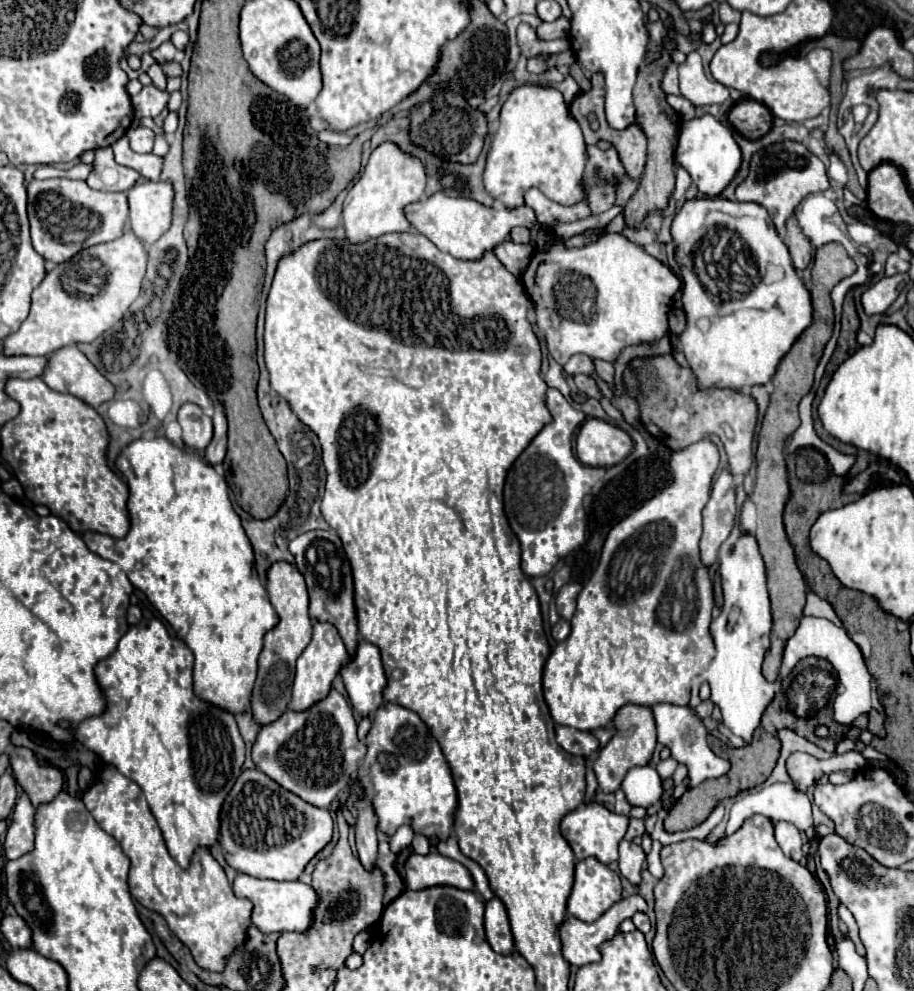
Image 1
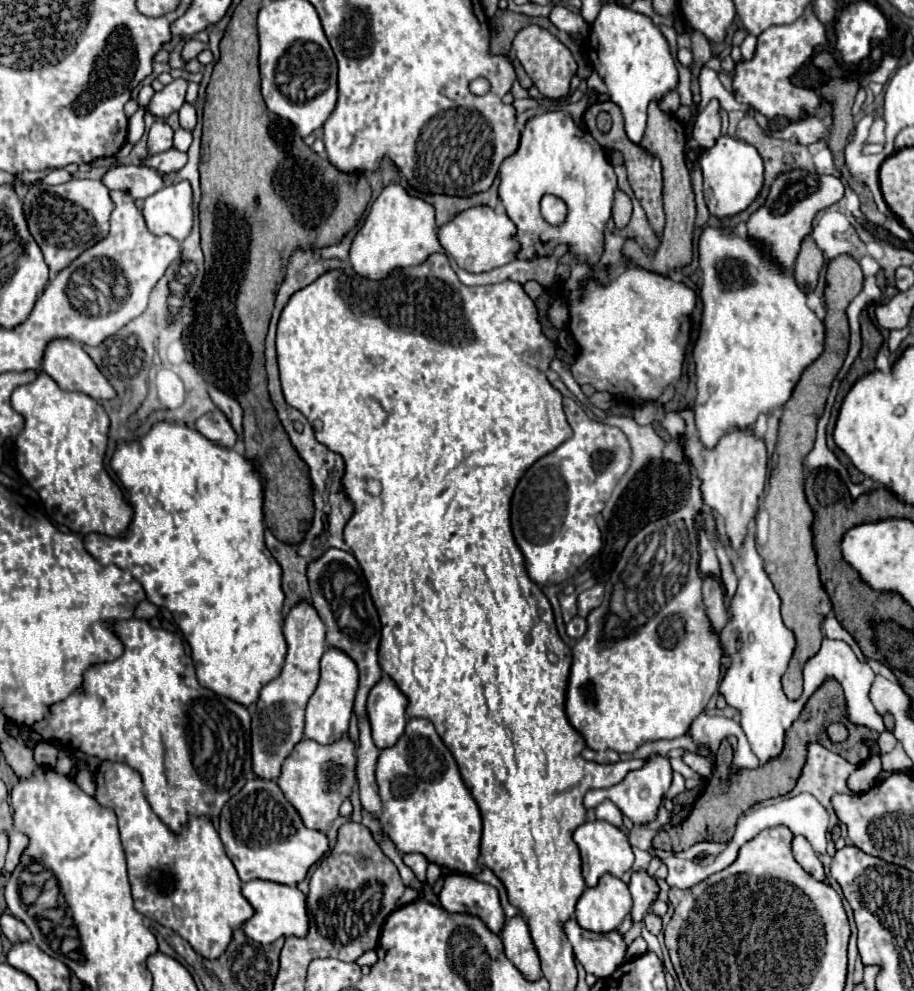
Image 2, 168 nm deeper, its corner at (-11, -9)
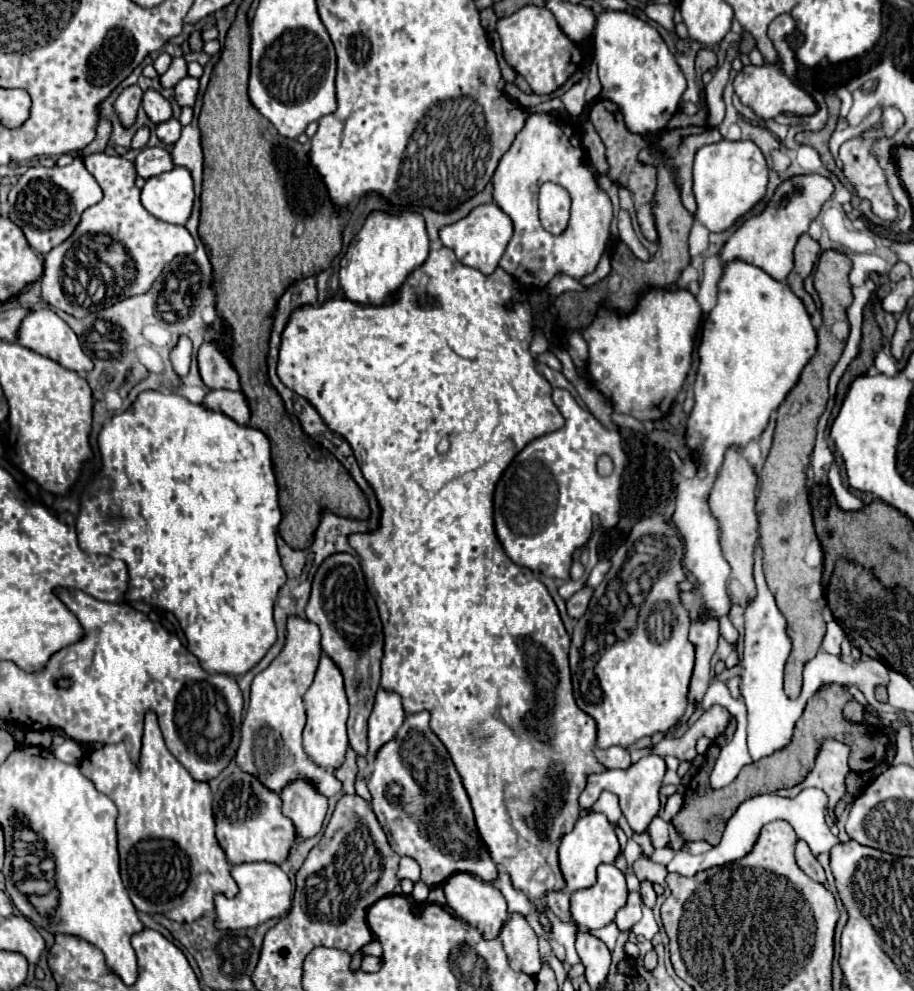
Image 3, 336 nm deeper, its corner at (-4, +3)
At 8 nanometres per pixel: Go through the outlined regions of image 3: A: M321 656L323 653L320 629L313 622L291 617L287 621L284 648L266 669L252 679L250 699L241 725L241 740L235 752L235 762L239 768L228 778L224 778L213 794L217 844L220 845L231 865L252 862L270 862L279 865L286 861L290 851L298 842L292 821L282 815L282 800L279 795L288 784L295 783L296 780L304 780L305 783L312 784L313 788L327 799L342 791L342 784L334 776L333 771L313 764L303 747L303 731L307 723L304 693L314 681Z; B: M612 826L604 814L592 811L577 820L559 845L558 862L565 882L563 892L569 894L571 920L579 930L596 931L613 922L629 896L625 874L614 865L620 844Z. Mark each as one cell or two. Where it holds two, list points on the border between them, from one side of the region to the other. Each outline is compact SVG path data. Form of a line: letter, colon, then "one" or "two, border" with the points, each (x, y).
A: two, border (238, 769), (253, 775), (269, 790), (278, 795)
B: two, border (613, 863), (601, 863), (596, 869), (595, 882), (589, 887), (583, 887), (569, 895)

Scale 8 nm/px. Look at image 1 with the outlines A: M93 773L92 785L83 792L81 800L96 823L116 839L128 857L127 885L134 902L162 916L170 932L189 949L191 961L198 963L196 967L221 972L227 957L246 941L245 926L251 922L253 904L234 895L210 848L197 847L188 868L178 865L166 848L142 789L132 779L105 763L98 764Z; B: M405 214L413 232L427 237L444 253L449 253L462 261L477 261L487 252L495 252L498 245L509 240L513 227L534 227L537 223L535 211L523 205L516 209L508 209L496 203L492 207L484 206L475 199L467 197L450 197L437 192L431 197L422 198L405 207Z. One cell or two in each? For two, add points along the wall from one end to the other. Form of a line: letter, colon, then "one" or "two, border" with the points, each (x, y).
A: one
B: one

